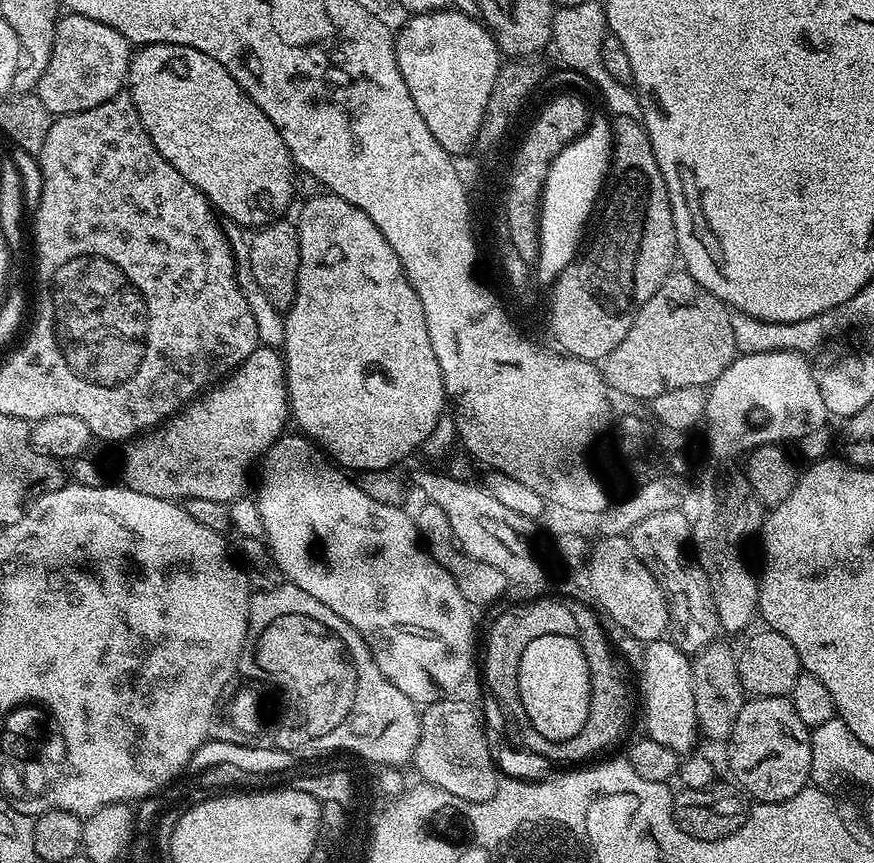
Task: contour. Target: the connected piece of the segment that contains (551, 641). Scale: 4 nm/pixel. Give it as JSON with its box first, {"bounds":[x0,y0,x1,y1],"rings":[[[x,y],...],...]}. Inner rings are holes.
{"bounds":[518,634,590,741],"rings":[[[542,634],[542,638],[534,638],[526,650],[522,650],[522,662],[518,666],[518,690],[522,706],[526,706],[526,714],[538,734],[542,738],[565,741],[574,738],[586,724],[587,712],[590,710],[590,670],[582,648],[572,638],[561,634]]]}

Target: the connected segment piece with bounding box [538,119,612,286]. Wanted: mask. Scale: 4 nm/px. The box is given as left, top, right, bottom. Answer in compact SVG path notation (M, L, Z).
M593 119L584 133L570 142L554 158L544 183L544 202L540 205L540 280L551 285L566 265L576 257L586 225L599 201L608 165L612 162L612 129L609 121Z

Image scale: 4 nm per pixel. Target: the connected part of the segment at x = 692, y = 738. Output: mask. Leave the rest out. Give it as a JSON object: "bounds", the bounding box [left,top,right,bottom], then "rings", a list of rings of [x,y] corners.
{"bounds":[640,638,698,754],"rings":[[[668,638],[649,640],[643,648],[640,688],[644,691],[644,724],[648,727],[646,736],[679,754],[691,753],[698,739],[692,681],[693,661],[689,653],[682,651]]]}

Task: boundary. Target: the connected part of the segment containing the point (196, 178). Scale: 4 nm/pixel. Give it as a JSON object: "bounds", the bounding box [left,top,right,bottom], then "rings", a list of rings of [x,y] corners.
{"bounds":[126,44,294,230],"rings":[[[146,44],[137,52],[140,53],[137,56],[135,53],[131,57],[128,66],[126,91],[131,96],[134,106],[138,110],[138,118],[142,118],[142,126],[150,134],[158,154],[162,154],[162,158],[166,158],[166,162],[170,162],[170,166],[174,166],[174,170],[178,170],[178,174],[182,174],[182,178],[186,178],[186,182],[190,182],[190,186],[198,189],[225,221],[227,221],[226,219],[233,220],[234,223],[241,224],[244,228],[259,230],[264,225],[281,219],[287,213],[284,211],[287,210],[288,203],[294,200],[292,186],[294,165],[286,142],[282,142],[282,134],[278,130],[278,126],[274,126],[274,122],[270,122],[270,118],[266,118],[266,114],[262,114],[262,110],[258,110],[258,106],[254,106],[252,99],[242,90],[242,86],[238,86],[238,82],[234,82],[234,78],[230,78],[226,66],[214,62],[214,58],[210,58],[210,54],[202,54],[202,50],[194,50],[190,46],[178,46],[177,44]]]}

